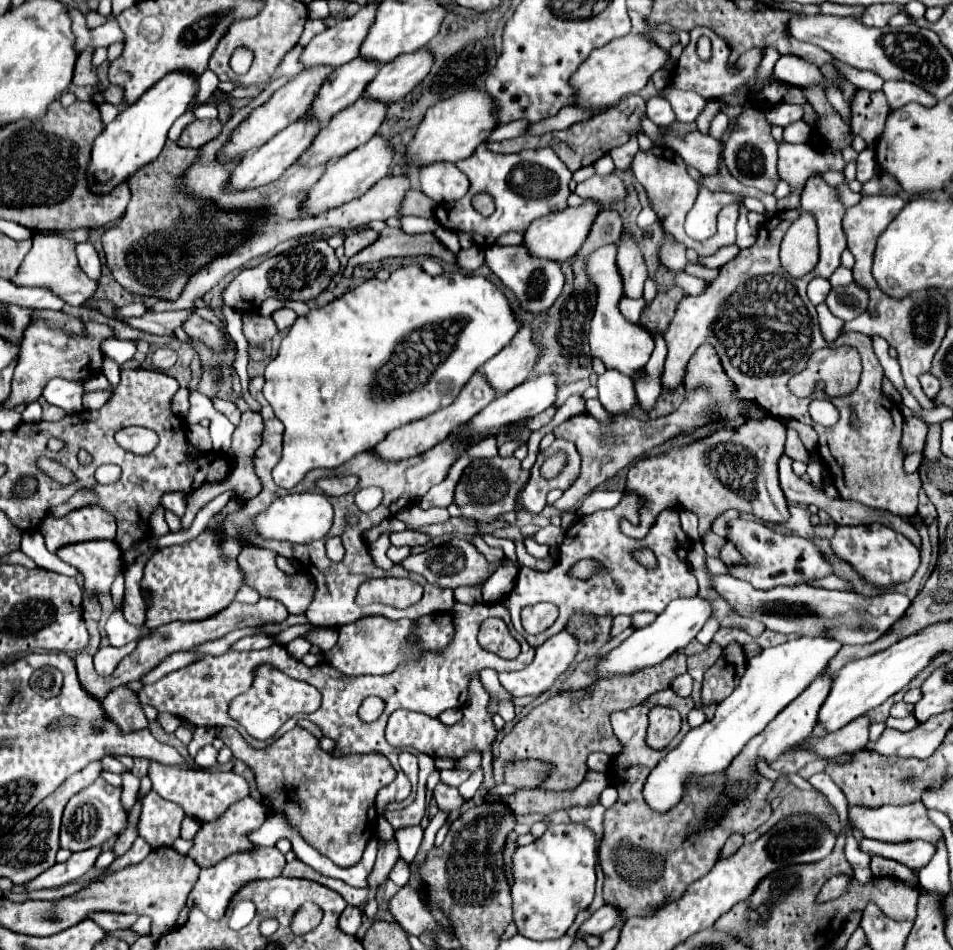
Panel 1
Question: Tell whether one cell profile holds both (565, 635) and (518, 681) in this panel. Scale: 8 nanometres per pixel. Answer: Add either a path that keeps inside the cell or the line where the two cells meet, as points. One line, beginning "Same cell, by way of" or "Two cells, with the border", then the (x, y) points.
Same cell, by way of (523, 675), (517, 679)

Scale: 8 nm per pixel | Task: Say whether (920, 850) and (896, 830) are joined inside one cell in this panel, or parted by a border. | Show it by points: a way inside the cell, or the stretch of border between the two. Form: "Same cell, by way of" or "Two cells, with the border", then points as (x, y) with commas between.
Two cells, with the border (864, 837), (888, 843), (909, 841), (910, 839), (921, 839), (936, 845)

